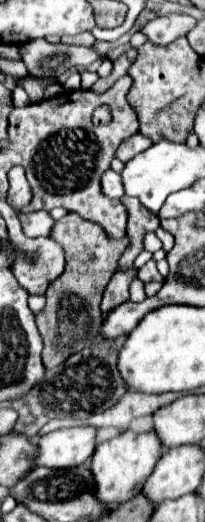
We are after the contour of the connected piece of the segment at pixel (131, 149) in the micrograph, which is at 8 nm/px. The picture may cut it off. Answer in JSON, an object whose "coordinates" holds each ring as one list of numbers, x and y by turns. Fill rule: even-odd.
{"coordinates":[[142,134,130,136,130,138,124,140,124,142,120,144,120,148,116,150,116,158,122,160,122,162,126,162,126,160,130,160,132,156,144,152,144,150,150,148,150,146,152,146,152,142,150,142,146,136,142,136]]}

